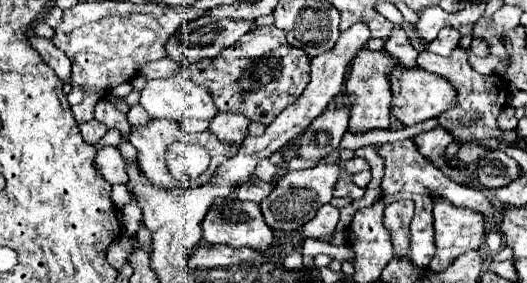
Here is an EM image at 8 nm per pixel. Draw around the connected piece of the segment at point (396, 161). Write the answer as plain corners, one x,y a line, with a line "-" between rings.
404,140
404,142
394,142
394,144
384,144
378,148
380,156
386,160
386,170
384,170
384,178
382,178
382,194
384,196
394,196
398,192
408,192
408,194
422,194
422,196
436,196
436,198
446,198
450,200
454,206
462,206
462,208
472,208
480,214
484,214
486,218
492,216
502,216
504,208
496,210
492,206
492,202
488,200
488,196
482,190
458,184
454,180
450,180
444,172
440,172
440,168
436,168
432,162
428,162
416,148
416,144
412,140

